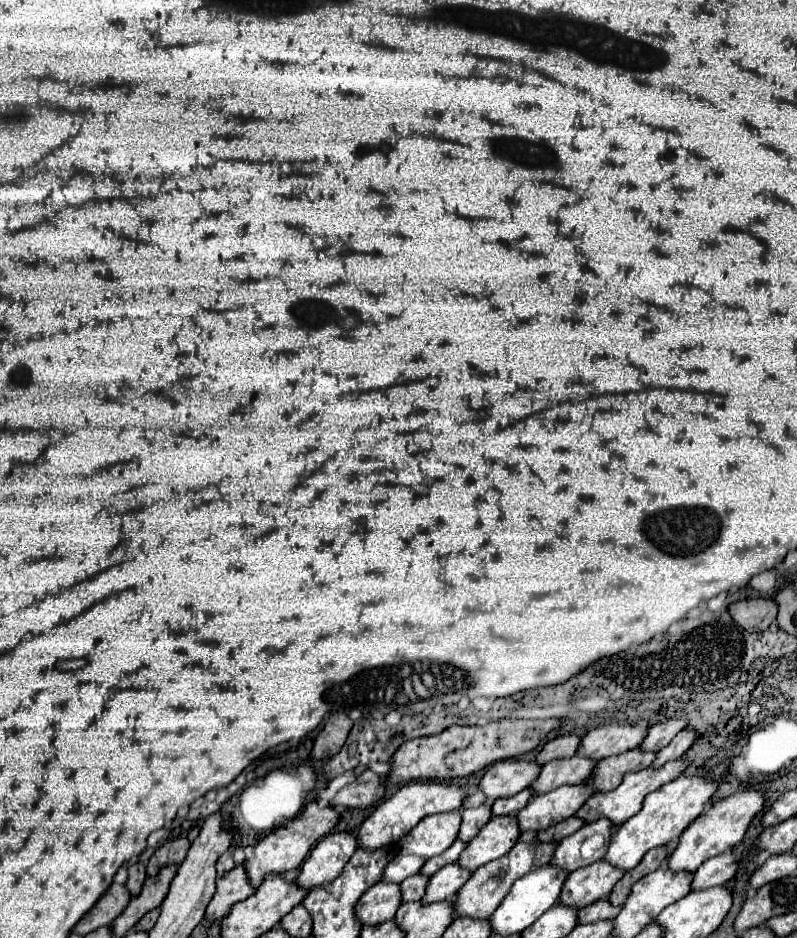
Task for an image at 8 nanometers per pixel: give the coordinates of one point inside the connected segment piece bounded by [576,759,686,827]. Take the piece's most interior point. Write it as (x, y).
(618, 805)

